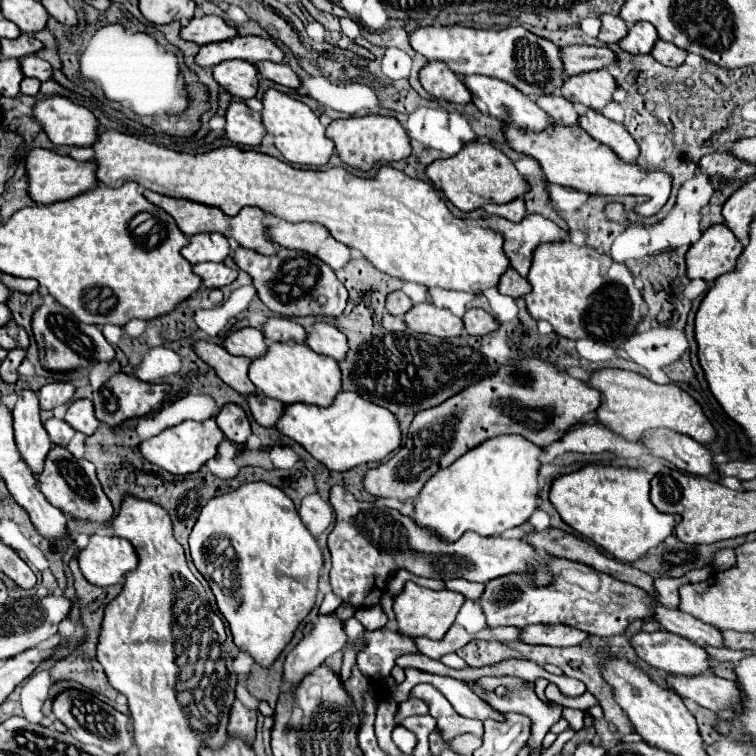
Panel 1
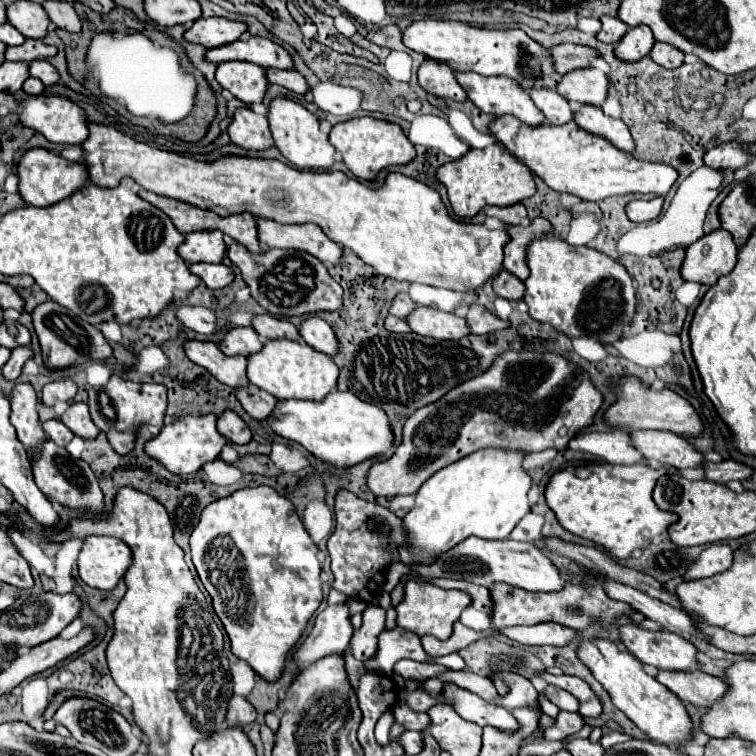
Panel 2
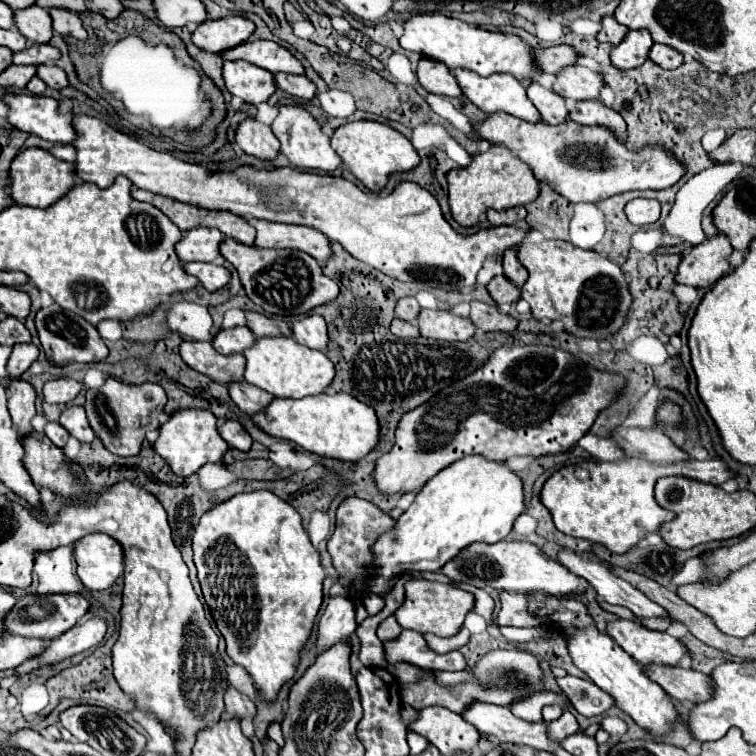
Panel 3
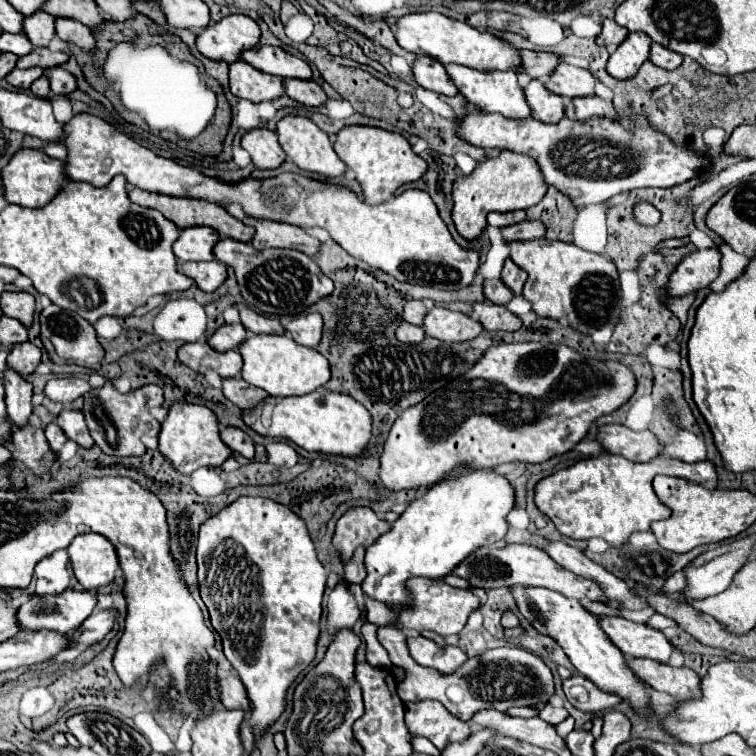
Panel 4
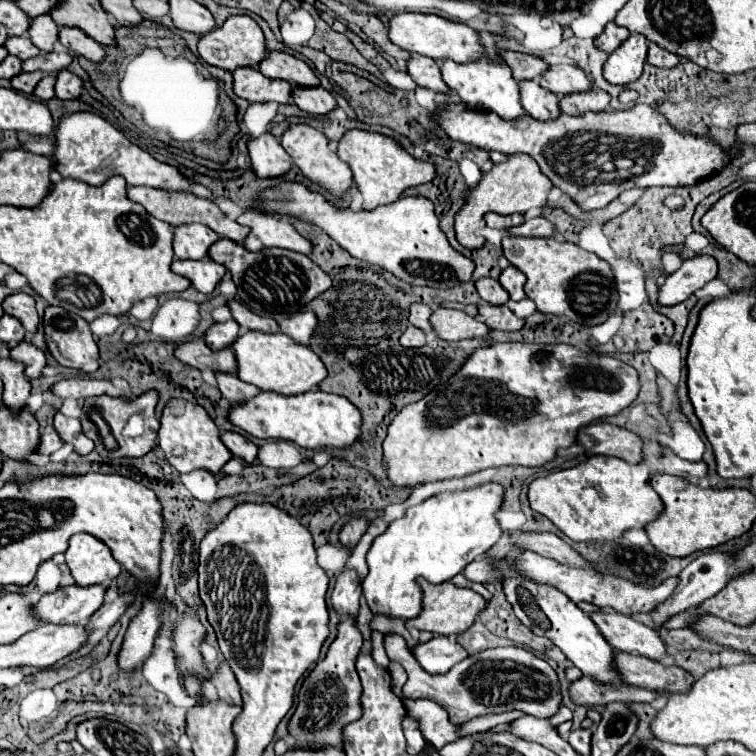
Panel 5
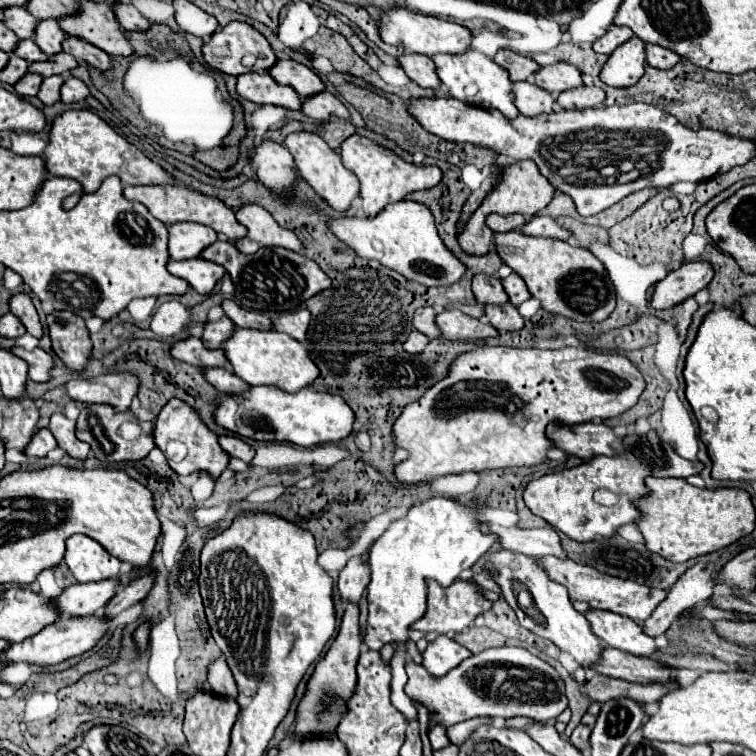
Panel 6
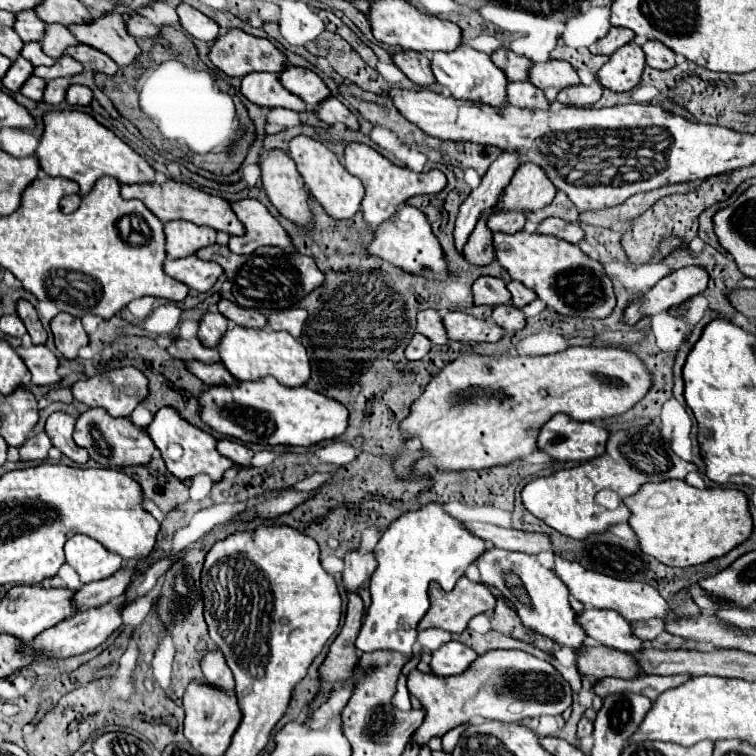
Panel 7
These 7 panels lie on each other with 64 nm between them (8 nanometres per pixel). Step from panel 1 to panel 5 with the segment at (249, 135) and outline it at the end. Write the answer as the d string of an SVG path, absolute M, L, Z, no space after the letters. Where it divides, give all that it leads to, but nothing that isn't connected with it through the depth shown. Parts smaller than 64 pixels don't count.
M264 134L256 140L250 140L248 152L258 178L278 178L292 168L290 154L272 134Z

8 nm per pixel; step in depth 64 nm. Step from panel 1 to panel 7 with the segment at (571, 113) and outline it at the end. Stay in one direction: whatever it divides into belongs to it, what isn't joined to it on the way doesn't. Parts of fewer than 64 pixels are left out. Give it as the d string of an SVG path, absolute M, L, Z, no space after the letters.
M508 82L506 86L510 104L520 106L520 108L530 108L530 110L548 110L550 104L544 98L544 92L538 90L530 82Z

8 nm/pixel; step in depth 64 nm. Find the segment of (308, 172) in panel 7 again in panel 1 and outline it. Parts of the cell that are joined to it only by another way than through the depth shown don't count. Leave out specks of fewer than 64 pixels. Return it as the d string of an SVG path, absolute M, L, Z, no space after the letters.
M268 90L264 94L262 104L264 104L264 110L262 110L264 126L268 134L274 138L274 146L282 152L282 156L290 164L300 164L300 166L326 166L328 164L330 156L334 154L334 144L332 140L326 138L324 126L306 104L278 90Z

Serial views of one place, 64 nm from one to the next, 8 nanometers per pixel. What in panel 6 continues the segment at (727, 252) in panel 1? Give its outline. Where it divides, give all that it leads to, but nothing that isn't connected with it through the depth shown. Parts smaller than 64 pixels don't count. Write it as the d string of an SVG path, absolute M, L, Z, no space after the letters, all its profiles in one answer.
M686 262L654 286L650 306L656 310L674 308L676 304L694 296L698 290L704 290L710 280L712 268L708 268L708 264Z

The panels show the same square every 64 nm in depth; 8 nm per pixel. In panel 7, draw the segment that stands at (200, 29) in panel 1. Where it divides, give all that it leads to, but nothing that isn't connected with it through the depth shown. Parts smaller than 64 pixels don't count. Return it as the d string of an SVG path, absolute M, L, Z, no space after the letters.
M238 28L218 36L210 50L210 60L228 76L246 76L250 72L280 74L288 60L266 38L256 38Z

